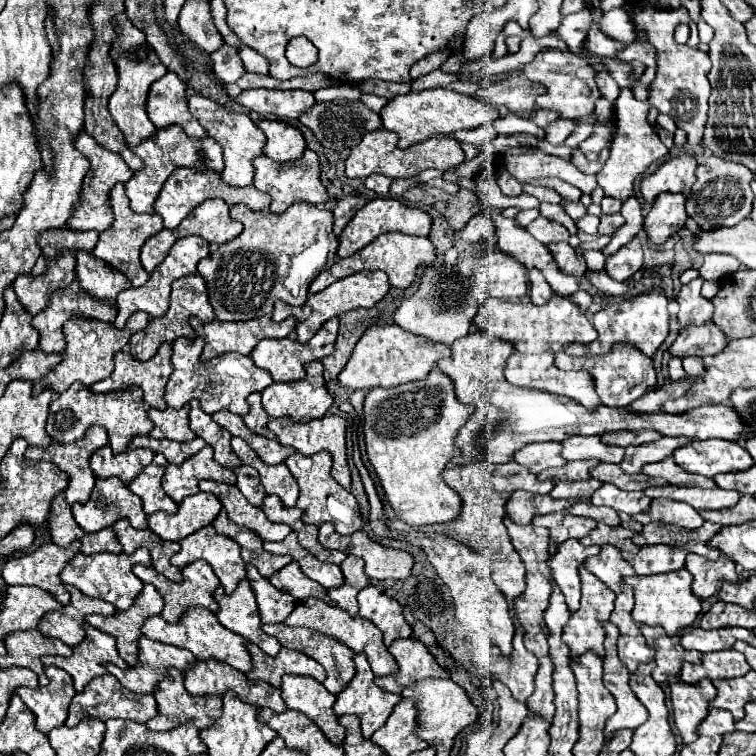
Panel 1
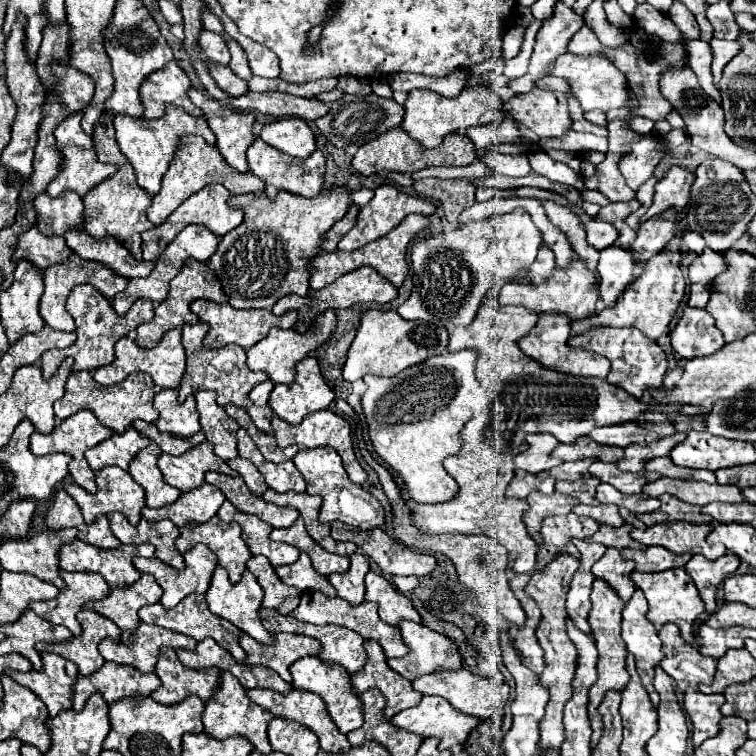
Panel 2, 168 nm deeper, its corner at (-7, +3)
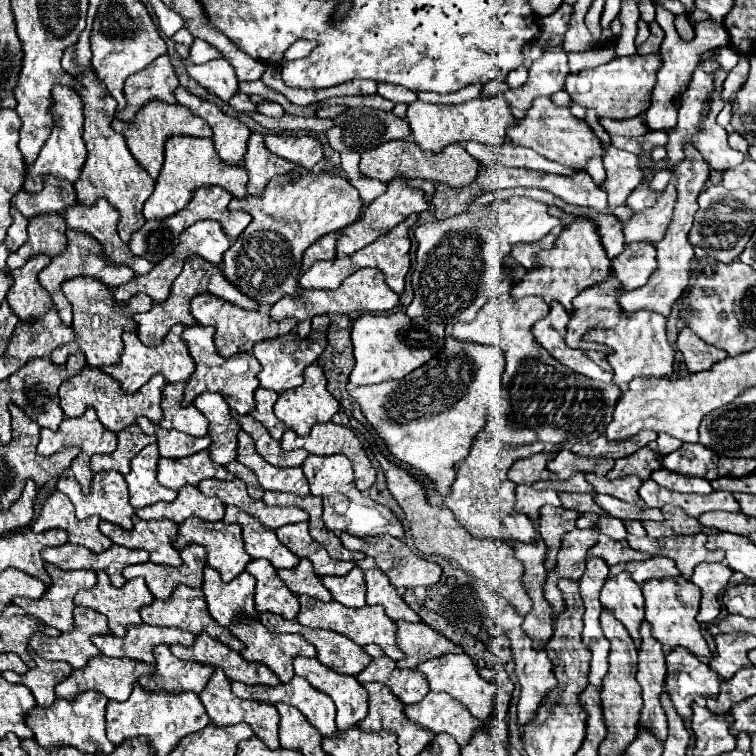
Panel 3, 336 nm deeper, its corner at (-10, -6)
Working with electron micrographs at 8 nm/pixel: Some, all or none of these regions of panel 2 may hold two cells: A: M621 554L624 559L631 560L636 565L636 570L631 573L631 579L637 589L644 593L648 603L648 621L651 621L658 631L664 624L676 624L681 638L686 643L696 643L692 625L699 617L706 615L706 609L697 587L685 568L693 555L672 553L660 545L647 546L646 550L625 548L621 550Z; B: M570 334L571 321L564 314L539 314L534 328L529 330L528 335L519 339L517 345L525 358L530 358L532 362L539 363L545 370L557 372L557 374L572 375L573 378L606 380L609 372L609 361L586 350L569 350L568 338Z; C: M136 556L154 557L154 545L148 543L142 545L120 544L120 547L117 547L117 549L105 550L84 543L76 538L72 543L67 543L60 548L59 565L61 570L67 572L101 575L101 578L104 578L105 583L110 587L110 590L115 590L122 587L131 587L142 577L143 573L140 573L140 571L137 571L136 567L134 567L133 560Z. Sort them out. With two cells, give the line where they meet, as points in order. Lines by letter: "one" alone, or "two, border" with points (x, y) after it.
A: two, border (684, 567), (678, 566), (658, 572), (636, 570)
B: one
C: one

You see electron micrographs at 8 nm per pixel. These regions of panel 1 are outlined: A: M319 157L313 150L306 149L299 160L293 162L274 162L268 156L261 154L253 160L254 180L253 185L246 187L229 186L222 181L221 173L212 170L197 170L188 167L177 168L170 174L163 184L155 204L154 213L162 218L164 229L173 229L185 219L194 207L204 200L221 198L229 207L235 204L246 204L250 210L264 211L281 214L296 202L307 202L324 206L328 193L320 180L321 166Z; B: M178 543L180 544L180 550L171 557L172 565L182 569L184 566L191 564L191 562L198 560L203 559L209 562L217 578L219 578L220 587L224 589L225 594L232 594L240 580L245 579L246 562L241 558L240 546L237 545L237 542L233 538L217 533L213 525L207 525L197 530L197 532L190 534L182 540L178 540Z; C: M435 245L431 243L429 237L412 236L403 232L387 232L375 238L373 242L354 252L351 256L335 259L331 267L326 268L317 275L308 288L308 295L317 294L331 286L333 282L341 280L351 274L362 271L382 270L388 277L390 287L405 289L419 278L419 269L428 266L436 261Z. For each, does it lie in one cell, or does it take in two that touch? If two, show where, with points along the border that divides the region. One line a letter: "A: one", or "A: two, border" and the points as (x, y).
A: two, border (254, 184), (257, 189), (264, 191), (270, 198), (267, 209)
B: one
C: one

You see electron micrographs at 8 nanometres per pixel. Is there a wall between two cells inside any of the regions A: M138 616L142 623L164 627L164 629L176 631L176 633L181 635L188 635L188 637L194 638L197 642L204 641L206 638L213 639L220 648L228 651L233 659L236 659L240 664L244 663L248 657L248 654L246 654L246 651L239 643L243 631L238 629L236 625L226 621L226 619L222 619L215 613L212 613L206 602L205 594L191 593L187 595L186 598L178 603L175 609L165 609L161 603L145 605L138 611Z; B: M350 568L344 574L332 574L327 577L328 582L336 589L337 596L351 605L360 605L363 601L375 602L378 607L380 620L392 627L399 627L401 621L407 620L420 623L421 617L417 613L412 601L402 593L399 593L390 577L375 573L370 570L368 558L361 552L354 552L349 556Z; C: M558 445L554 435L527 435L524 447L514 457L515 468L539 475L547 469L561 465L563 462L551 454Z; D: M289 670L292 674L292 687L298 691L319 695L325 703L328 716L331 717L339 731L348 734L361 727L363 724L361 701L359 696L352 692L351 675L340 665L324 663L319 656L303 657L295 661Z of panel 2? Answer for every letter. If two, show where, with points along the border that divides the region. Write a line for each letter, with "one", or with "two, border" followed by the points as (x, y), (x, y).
A: one
B: two, border (370, 570), (364, 577), (365, 599)
C: one
D: one

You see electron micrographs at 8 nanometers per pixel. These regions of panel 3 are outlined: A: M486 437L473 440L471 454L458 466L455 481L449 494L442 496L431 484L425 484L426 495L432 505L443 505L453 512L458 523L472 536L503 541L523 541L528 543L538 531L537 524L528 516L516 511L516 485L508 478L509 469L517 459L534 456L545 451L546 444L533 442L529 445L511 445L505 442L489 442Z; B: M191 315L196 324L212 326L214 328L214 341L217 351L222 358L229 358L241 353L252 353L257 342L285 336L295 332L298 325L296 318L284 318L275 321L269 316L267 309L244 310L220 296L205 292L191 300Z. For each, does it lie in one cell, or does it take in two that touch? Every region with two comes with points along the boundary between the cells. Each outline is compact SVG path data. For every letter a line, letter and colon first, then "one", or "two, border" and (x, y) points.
A: one
B: one

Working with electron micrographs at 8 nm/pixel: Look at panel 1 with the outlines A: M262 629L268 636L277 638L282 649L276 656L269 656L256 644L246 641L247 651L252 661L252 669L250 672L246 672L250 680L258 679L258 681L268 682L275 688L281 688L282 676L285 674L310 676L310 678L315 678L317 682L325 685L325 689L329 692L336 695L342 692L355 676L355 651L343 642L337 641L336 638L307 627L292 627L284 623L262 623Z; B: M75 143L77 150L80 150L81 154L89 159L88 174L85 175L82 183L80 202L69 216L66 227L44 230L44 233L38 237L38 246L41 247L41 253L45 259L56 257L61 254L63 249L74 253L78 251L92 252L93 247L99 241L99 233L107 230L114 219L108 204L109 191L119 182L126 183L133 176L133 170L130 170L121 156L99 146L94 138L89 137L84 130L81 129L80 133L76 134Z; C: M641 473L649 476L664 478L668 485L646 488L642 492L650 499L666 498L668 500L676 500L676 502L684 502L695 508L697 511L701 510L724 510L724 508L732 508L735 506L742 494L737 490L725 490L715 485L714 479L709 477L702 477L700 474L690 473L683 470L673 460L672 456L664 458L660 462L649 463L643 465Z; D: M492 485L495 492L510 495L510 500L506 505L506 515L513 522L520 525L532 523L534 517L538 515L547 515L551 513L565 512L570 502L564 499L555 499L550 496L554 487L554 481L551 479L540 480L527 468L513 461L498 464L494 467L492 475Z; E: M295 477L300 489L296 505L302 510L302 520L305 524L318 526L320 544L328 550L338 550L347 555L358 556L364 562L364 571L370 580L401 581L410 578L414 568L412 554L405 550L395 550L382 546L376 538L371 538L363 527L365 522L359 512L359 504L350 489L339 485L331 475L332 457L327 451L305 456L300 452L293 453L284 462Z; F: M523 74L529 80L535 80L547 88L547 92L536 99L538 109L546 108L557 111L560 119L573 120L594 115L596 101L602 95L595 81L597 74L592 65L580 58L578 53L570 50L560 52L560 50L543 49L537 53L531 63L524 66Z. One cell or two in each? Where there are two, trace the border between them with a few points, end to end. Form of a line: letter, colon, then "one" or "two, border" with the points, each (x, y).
A: two, border (282, 647), (298, 649), (312, 657), (325, 672), (322, 682)
B: two, border (66, 227), (94, 229), (99, 232)
C: two, border (668, 485), (705, 488), (715, 486)
D: two, border (509, 494), (516, 489), (525, 489), (533, 493), (549, 495)
E: two, border (318, 526), (324, 521), (328, 521), (342, 534), (362, 529)
F: one

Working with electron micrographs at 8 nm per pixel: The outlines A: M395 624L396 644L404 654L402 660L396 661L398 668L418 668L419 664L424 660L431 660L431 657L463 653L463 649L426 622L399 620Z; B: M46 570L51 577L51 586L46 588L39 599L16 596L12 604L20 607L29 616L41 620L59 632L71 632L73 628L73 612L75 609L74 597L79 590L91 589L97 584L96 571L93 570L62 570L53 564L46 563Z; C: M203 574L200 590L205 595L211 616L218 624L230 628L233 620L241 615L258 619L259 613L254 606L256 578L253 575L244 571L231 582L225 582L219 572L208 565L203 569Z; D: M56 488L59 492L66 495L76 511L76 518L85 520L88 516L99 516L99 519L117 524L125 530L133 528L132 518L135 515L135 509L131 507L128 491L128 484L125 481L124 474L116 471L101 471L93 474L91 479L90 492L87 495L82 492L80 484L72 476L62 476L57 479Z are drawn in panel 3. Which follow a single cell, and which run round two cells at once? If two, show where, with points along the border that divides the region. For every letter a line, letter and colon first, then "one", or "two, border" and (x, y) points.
A: one
B: one
C: one
D: one

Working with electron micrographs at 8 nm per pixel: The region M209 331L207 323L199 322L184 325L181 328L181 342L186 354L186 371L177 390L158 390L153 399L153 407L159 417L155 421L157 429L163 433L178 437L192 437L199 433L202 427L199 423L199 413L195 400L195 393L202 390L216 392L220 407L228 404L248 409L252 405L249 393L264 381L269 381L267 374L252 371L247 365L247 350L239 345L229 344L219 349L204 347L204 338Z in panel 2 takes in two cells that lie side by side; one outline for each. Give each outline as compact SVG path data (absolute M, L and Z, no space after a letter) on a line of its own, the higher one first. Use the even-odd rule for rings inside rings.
M199 322L184 325L181 328L181 342L186 354L186 371L180 382L178 390L179 402L184 402L188 395L198 391L210 390L216 392L220 407L228 404L248 409L252 405L249 393L264 381L269 381L267 374L261 371L252 371L247 365L247 350L239 345L229 344L219 349L204 347L204 338L209 331L207 323Z
M158 390L153 399L153 407L159 414L155 425L163 433L192 437L202 429L195 394L179 402L178 390Z

